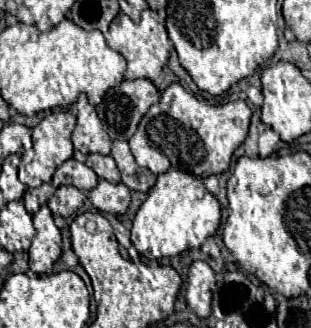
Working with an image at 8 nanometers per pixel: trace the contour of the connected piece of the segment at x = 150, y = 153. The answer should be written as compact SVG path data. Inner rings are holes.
M172 83L162 91L160 101L142 117L128 143L136 163L156 175L174 167L206 179L210 175L220 175L230 167L232 153L248 135L250 117L252 111L242 99L212 107L206 101L198 101L180 83Z

